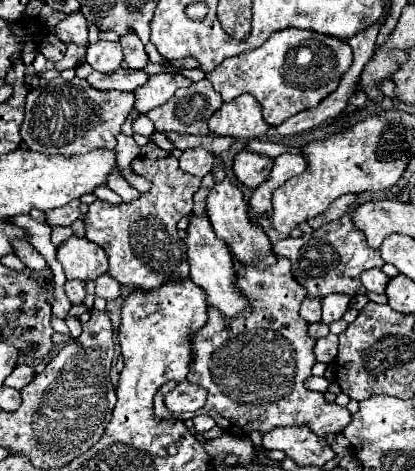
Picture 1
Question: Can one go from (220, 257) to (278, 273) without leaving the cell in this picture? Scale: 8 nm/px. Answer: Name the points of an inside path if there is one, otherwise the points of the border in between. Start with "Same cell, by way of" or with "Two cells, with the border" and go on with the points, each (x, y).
Two cells, with the border (208, 305), (218, 308), (225, 316), (230, 317), (236, 316), (249, 307), (248, 300), (244, 299), (239, 288), (237, 288), (232, 257)

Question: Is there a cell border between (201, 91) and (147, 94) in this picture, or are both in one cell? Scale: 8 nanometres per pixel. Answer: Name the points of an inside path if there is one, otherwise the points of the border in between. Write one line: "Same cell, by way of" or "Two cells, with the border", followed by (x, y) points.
Two cells, with the border (146, 114), (149, 113), (149, 110), (165, 104), (179, 88), (191, 86), (194, 83)

